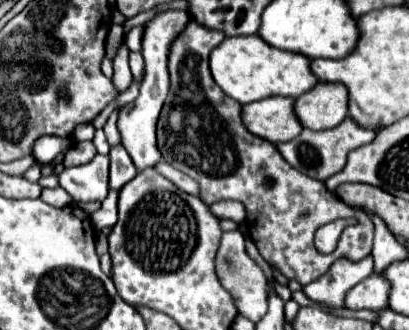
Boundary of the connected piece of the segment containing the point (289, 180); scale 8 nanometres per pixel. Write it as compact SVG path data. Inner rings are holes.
M190 18L186 30L174 44L170 44L170 92L164 102L164 108L158 118L158 150L162 152L162 158L174 166L176 170L188 174L200 184L200 198L204 204L214 204L218 200L238 200L246 208L246 226L252 242L256 244L258 252L262 258L282 272L288 280L298 280L302 286L318 280L336 258L350 258L350 260L360 260L372 250L372 240L374 240L374 224L368 214L364 214L358 208L352 208L348 204L342 204L338 196L328 192L324 182L314 180L298 170L294 170L278 152L274 144L270 144L264 138L258 138L246 130L246 126L240 120L240 104L232 100L230 96L222 94L220 88L214 84L214 78L208 68L208 54L222 44L226 38L224 32L206 28L198 24L196 20ZM340 218L356 218L358 224L346 226L342 230L342 236L338 240L338 246L330 254L322 254L314 246L314 234L320 226L340 220Z

